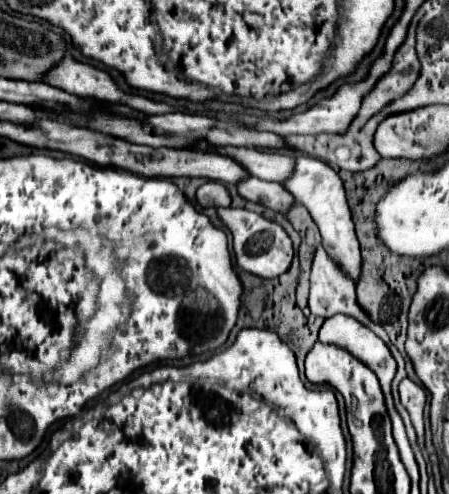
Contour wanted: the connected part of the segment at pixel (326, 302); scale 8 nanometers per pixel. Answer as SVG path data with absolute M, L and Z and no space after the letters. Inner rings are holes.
M317 246L315 250L315 258L313 258L313 264L311 264L311 288L309 288L309 308L311 308L311 314L315 316L321 316L321 318L329 318L333 314L349 314L353 318L357 318L363 326L375 330L375 334L379 334L379 338L383 342L387 342L387 332L385 328L381 328L379 324L373 324L369 320L369 316L359 308L357 300L355 300L355 282L343 272L343 268L325 252L323 246Z

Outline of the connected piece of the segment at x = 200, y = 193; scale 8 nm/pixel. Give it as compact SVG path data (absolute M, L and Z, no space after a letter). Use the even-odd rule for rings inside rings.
M207 182L203 186L197 188L197 194L195 194L197 202L203 206L203 208L217 208L217 206L229 206L231 204L231 198L229 198L229 192L225 190L223 184L219 182Z

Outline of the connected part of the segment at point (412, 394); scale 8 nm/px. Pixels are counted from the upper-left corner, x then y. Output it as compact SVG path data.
M405 378L405 380L399 384L399 394L401 394L403 406L405 406L407 412L411 414L411 422L413 422L413 426L415 426L419 444L423 446L423 430L425 430L423 408L425 408L425 402L427 402L427 394L425 394L425 390L423 390L417 382L413 382L411 378Z

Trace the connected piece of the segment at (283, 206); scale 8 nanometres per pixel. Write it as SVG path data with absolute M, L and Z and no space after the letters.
M247 176L243 180L239 180L237 184L237 192L245 198L245 200L251 200L251 202L259 202L275 212L281 212L285 214L287 208L295 202L293 196L285 190L283 184L277 184L277 182L261 182L257 180L255 176Z

